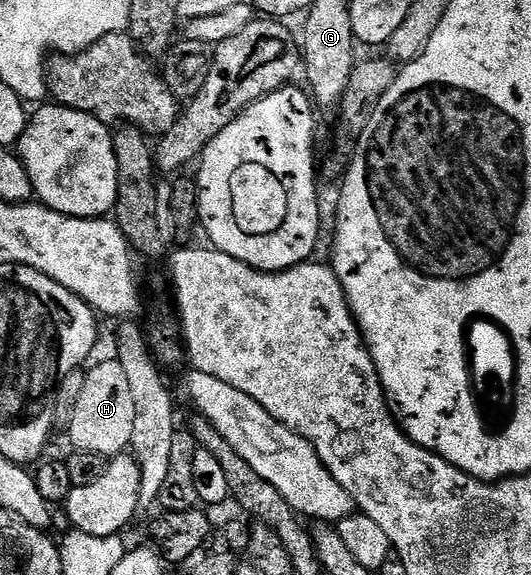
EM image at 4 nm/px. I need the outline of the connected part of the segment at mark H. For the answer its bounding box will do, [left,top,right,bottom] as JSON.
[69,360,135,456]

